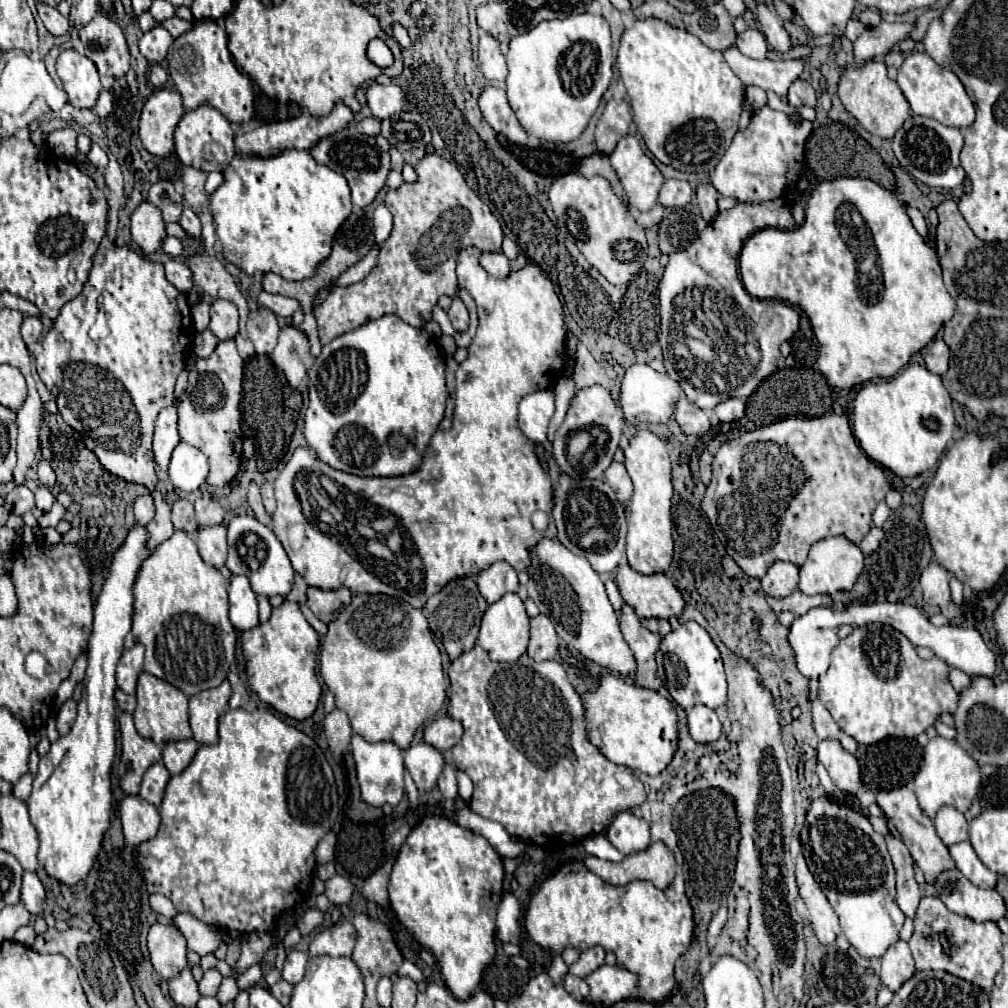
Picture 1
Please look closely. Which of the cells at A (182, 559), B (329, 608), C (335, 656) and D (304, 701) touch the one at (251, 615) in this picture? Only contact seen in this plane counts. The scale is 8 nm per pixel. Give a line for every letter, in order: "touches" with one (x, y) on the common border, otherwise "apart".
A: touches (228, 610)
B: apart
C: apart
D: touches (250, 629)

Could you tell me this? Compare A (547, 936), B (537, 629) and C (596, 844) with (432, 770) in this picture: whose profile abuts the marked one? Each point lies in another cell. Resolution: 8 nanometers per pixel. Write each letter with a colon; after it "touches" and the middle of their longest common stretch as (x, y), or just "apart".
A: apart
B: apart
C: apart

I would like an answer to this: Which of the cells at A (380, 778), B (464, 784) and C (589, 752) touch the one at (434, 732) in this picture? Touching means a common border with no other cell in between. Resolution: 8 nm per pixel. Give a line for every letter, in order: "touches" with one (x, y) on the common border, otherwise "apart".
A: apart
B: apart
C: touches (462, 726)

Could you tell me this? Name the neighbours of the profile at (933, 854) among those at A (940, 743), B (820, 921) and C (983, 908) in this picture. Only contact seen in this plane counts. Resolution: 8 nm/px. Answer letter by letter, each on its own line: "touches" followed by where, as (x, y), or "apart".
A: touches (919, 805)
B: apart
C: touches (942, 871)

